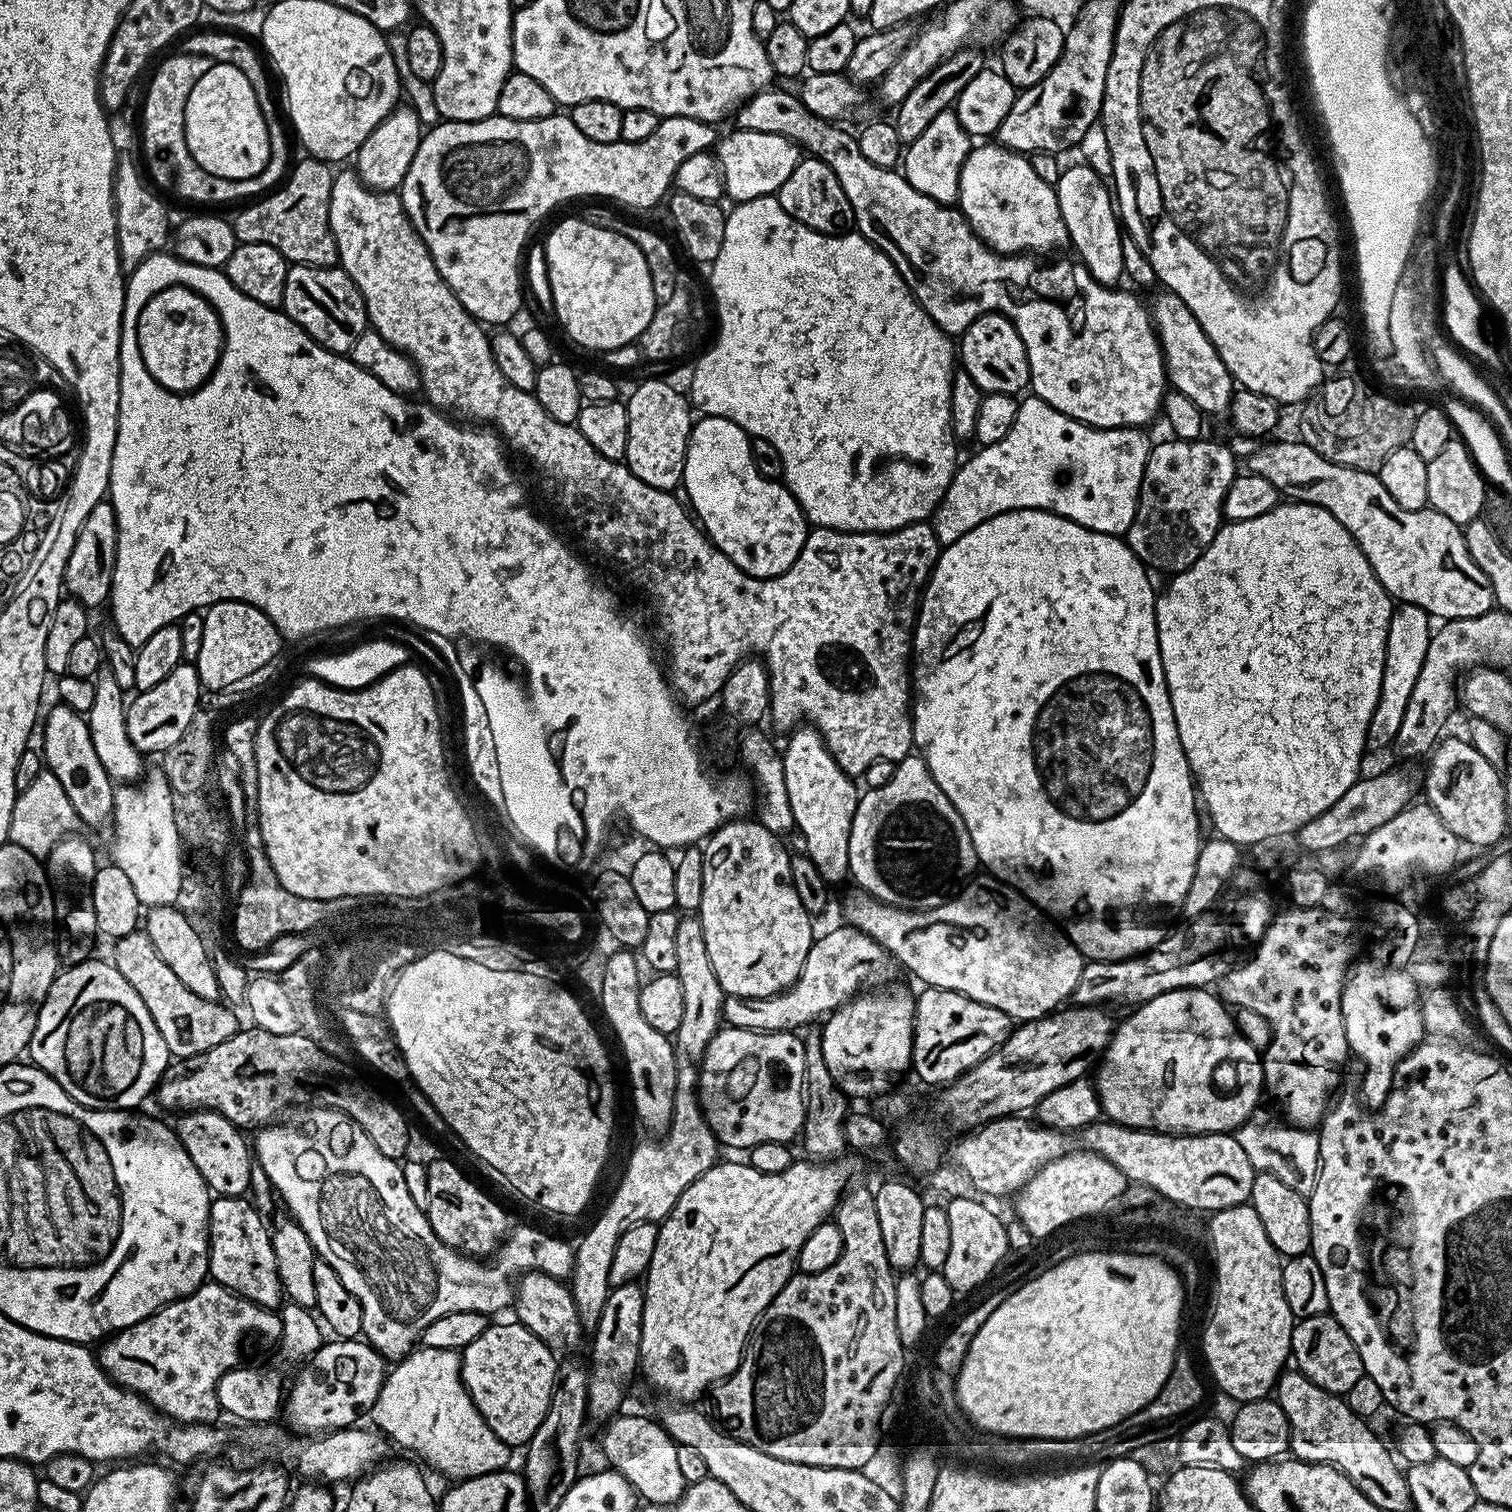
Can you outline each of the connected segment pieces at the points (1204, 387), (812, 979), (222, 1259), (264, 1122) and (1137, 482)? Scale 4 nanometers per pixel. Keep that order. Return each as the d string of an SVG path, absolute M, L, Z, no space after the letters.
M1161 291L1161 296L1150 304L1152 325L1156 327L1156 337L1160 340L1160 349L1164 352L1166 380L1175 391L1190 398L1197 410L1205 417L1220 416L1232 407L1234 381L1226 362L1218 358L1214 342L1206 338L1206 330L1198 326L1198 318L1190 314L1190 306L1182 302L1170 291Z
M843 927L832 928L825 936L817 935L813 939L796 983L778 995L766 998L725 995L723 1023L729 1028L755 1032L800 1030L800 1027L815 1025L865 990L891 985L898 973L898 965L889 952L857 928Z
M216 1196L210 1206L208 1219L208 1275L215 1283L237 1292L238 1295L261 1304L263 1308L279 1309L282 1304L282 1289L278 1278L276 1255L272 1245L272 1234L269 1225L264 1225L265 1217L255 1207L251 1199L244 1196Z
M248 1026L245 1032L244 1029L238 1030L226 1042L218 1042L214 1050L177 1059L160 1077L154 1100L164 1108L217 1112L241 1130L259 1130L273 1123L279 1117L276 1115L291 1104L336 1108L345 1112L355 1124L362 1126L362 1130L366 1130L374 1146L378 1146L378 1150L382 1150L386 1158L403 1161L409 1155L408 1143L412 1140L411 1134L408 1133L407 1118L400 1113L398 1105L391 1104L386 1097L379 1096L372 1088L367 1088L362 1081L355 1080L340 1062L337 1057L324 1053L308 1036L300 1032L270 1034L261 1028Z
M1025 395L1016 405L1014 426L1006 438L983 445L968 461L961 463L952 476L946 494L930 517L937 542L941 546L958 542L962 534L974 530L986 518L1019 508L1046 510L1078 522L1102 534L1123 537L1135 521L1143 471L1146 470L1150 441L1140 428L1091 428L1042 402L1042 398Z

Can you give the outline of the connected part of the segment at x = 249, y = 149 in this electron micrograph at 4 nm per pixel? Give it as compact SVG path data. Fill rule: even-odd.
M212 62L204 73L197 75L192 81L192 89L186 98L184 107L184 133L186 146L198 162L202 170L227 180L245 180L262 174L272 157L273 133L268 132L268 120L260 109L260 100L256 97L256 88L252 85L253 77L242 70L234 62Z

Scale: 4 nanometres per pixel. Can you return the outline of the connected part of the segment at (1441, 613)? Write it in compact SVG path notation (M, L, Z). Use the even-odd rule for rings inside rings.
M1299 438L1275 440L1261 443L1264 445L1257 452L1249 454L1247 471L1266 478L1266 482L1270 482L1281 494L1293 501L1317 504L1330 510L1330 514L1334 514L1334 518L1338 518L1338 522L1346 526L1354 542L1358 542L1378 582L1386 589L1393 601L1418 606L1426 610L1429 617L1440 622L1478 618L1482 614L1493 611L1496 603L1494 590L1491 589L1489 578L1486 578L1481 567L1471 558L1461 525L1450 522L1446 514L1438 514L1438 510L1430 506L1422 510L1402 510L1402 506L1398 506L1398 502L1390 498L1390 493L1386 491L1386 486L1382 486L1376 472L1367 472L1330 462L1322 458L1318 450L1314 450Z

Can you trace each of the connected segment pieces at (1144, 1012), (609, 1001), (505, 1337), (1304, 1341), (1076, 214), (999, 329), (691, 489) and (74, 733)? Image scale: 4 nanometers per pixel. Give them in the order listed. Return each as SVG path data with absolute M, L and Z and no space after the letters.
M1179 988L1166 994L1158 994L1158 998L1150 998L1146 1003L1133 1007L1124 1021L1115 1025L1112 1037L1102 1059L1094 1072L1096 1093L1100 1099L1100 1111L1111 1123L1121 1124L1127 1128L1138 1128L1146 1132L1167 1132L1169 1134L1195 1134L1198 1132L1235 1133L1247 1122L1253 1112L1261 1107L1260 1095L1265 1095L1264 1061L1261 1053L1246 1038L1240 1036L1236 1021L1229 1005L1220 999L1215 991L1208 988Z
M621 950L606 962L605 978L598 1005L608 1019L610 1027L620 1039L620 1048L624 1051L624 1060L628 1063L628 1076L632 1079L632 1104L636 1107L636 1116L656 1134L663 1133L672 1121L674 1094L676 1093L676 1053L669 1037L663 1036L646 1017L642 1015L642 1006L638 1006L642 975L642 964L631 951Z
M493 1323L482 1334L478 1334L478 1338L474 1338L474 1342L470 1342L470 1346L462 1349L460 1377L474 1406L478 1406L478 1410L490 1426L490 1430L494 1430L494 1434L498 1434L498 1438L502 1438L502 1442L506 1445L520 1444L520 1446L524 1446L527 1445L530 1438L534 1438L534 1430L538 1430L538 1426L542 1426L542 1418L546 1418L546 1410L550 1406L550 1398L558 1375L558 1356L553 1349L547 1348L523 1324L511 1323Z
M1330 1314L1322 1316L1306 1316L1295 1321L1292 1330L1291 1359L1296 1360L1295 1367L1314 1386L1322 1386L1322 1390L1345 1394L1354 1382L1364 1376L1362 1358L1350 1342L1350 1334L1342 1330L1342 1326Z
M1077 162L1074 166L1068 167L1067 165L1061 171L1059 180L1054 187L1063 221L1066 222L1069 243L1078 252L1079 261L1086 266L1088 272L1099 284L1115 287L1118 284L1117 281L1120 278L1122 280L1125 275L1121 242L1123 231L1109 185L1088 164Z
M999 314L977 315L973 319L972 325L959 337L958 360L962 365L962 371L970 374L970 378L974 378L981 393L993 392L994 394L1016 396L1029 387L1026 346L1022 342L1018 330L1005 316Z
M704 416L693 423L692 433L688 439L688 449L686 450L686 466L684 467L682 492L688 495L689 501L687 500L687 503L690 505L695 519L700 527L703 528L709 540L716 545L718 550L722 550L722 554L726 554L726 558L730 558L730 562L734 562L734 566L738 566L748 576L757 576L759 580L768 580L772 576L780 576L786 570L790 570L790 566L798 558L798 554L802 550L802 546L806 542L810 531L810 525L804 518L804 511L800 509L798 502L790 494L790 490L785 488L780 480L767 480L758 470L758 466L754 466L752 440L748 433L742 430L742 426L738 426L721 416Z
M56 702L48 712L48 717L43 717L44 748L42 747L42 760L47 771L51 772L53 781L58 785L59 791L70 798L70 806L74 806L74 814L81 825L88 828L104 828L112 824L112 811L114 810L114 781L109 776L106 766L98 758L98 750L94 750L94 742L90 738L88 729L89 721L81 713L70 710L70 706Z

